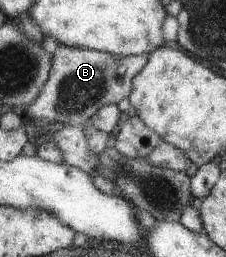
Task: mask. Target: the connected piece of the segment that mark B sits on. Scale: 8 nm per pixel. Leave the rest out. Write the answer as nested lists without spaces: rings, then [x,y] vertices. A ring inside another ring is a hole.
[[[58,45],[53,52],[51,71],[39,97],[24,110],[24,122],[31,134],[60,122],[66,127],[82,127],[100,107],[116,105],[131,93],[134,75],[145,65],[149,54],[115,55],[80,47]]]

